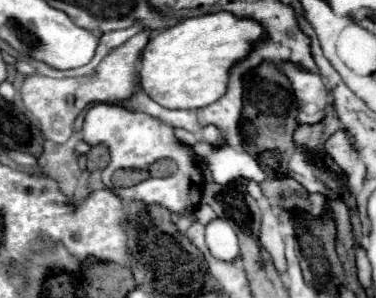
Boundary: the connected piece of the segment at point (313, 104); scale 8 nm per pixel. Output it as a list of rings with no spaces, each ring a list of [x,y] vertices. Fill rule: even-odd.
[[[285,65],[283,73],[289,77],[291,87],[299,99],[299,123],[321,121],[325,117],[325,109],[329,107],[329,97],[319,75],[293,65]]]

